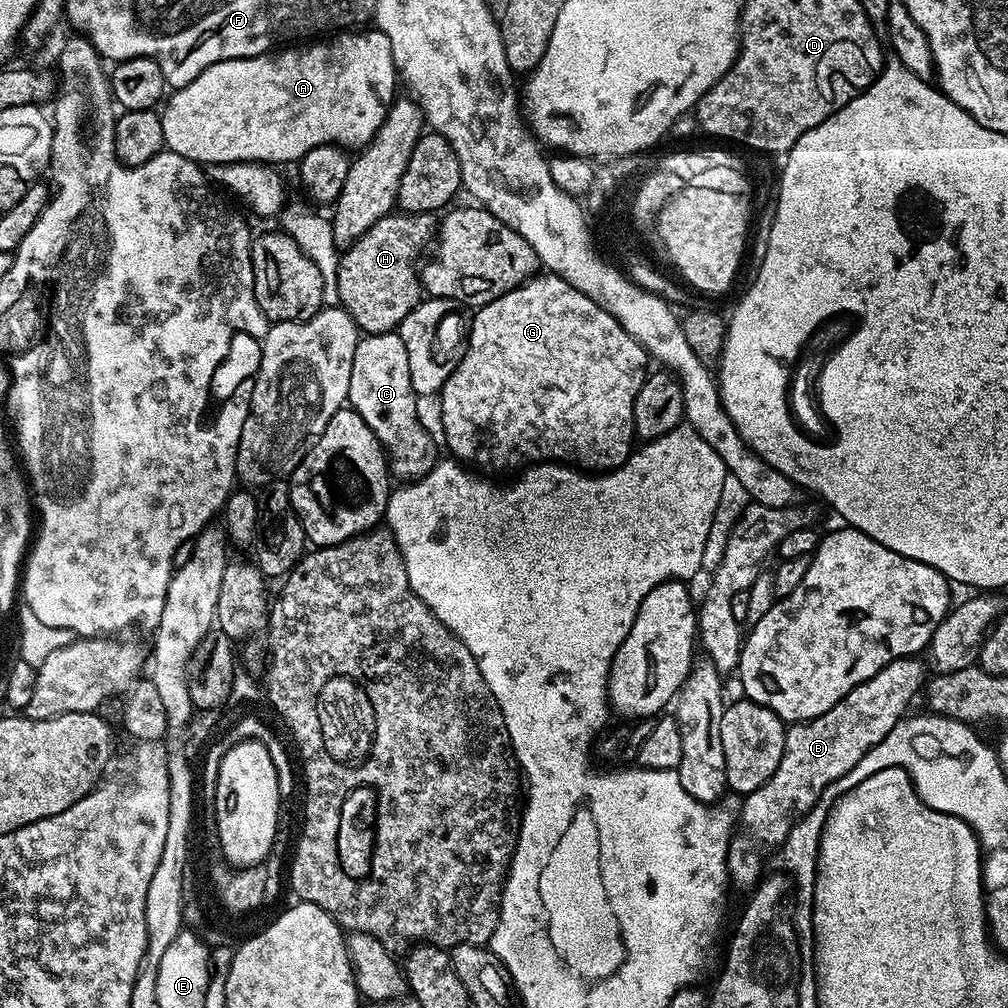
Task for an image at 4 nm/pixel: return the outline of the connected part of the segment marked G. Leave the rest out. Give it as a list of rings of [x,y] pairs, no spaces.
[[[537,274],[515,288],[493,295],[484,303],[488,302],[477,310],[472,320],[472,329],[466,332],[467,348],[459,357],[460,365],[453,372],[451,369],[447,373],[442,384],[442,440],[448,443],[449,450],[453,452],[449,453],[460,462],[477,460],[480,464],[492,463],[496,468],[504,468],[507,464],[523,465],[525,462],[575,462],[584,470],[611,470],[617,467],[629,451],[628,443],[634,440],[632,406],[638,391],[636,375],[643,370],[646,361],[646,353],[641,344],[602,306],[555,274]]]

